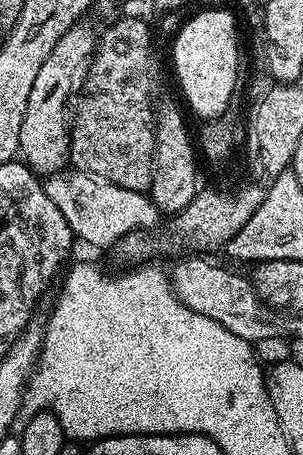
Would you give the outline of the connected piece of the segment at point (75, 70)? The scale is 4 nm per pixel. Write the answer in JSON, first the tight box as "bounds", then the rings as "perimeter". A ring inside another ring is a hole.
{"bounds":[19,21,97,176],"perimeter":[[[86,21],[76,22],[61,40],[57,40],[49,60],[41,64],[37,71],[37,80],[33,80],[33,92],[29,92],[29,104],[25,104],[25,120],[21,120],[21,140],[19,154],[36,174],[46,176],[56,174],[59,170],[68,169],[71,156],[71,122],[69,107],[73,102],[71,89],[76,89],[77,80],[87,73],[87,67],[95,57],[97,49],[97,30],[86,26]],[[76,78],[76,82],[75,82]],[[67,105],[68,110],[67,110]]]}

